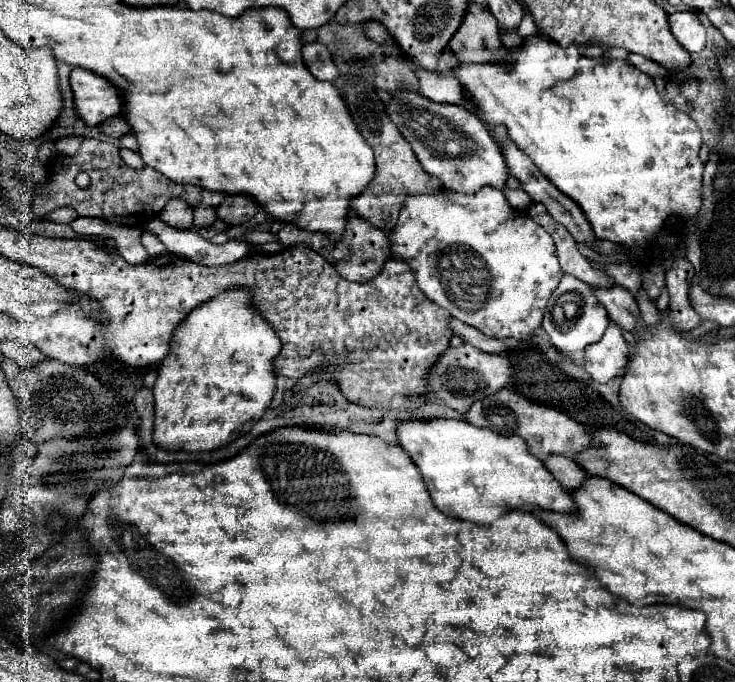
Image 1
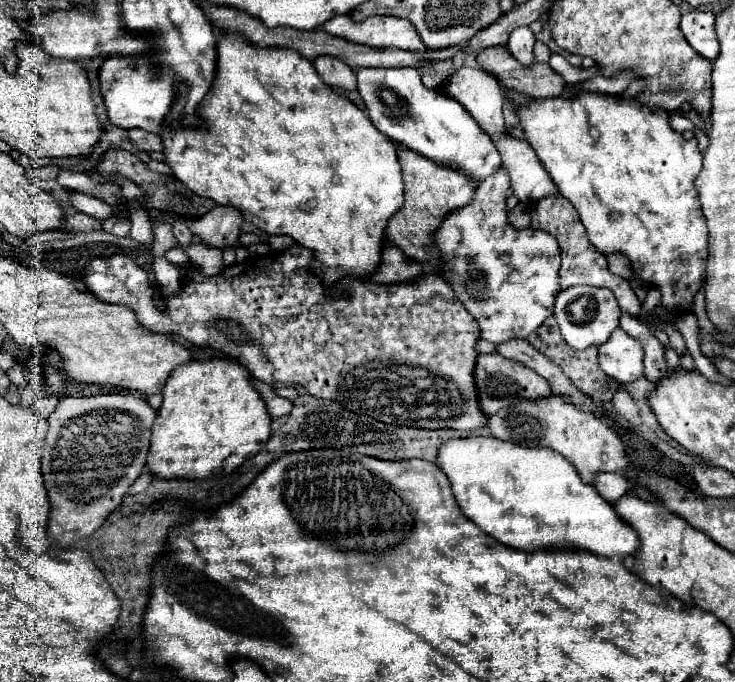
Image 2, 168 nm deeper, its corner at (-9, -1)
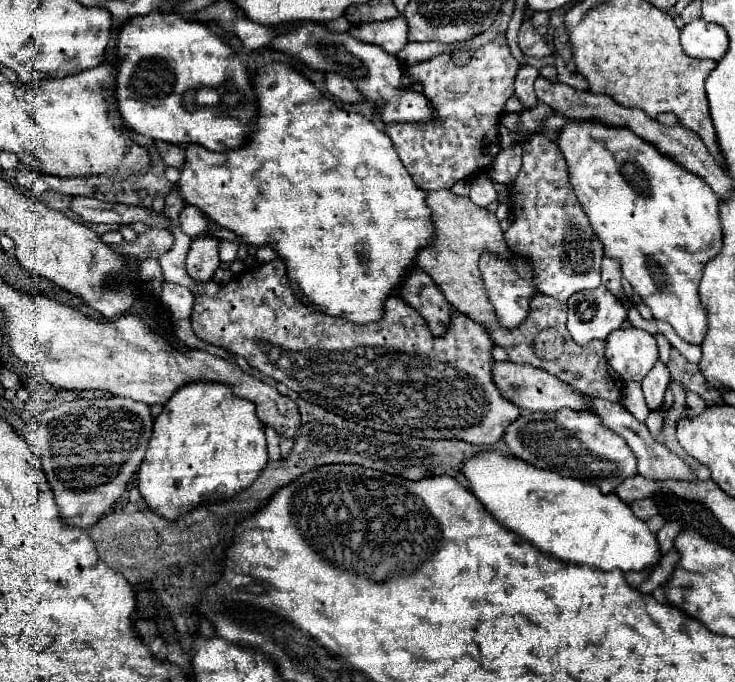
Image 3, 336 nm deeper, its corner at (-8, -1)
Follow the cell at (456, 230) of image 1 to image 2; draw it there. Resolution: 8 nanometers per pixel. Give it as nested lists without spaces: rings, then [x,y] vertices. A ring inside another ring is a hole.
[[[500,167],[492,177],[486,177],[470,205],[450,213],[440,225],[434,243],[444,257],[442,277],[456,291],[456,297],[464,307],[476,317],[480,325],[480,337],[492,343],[504,343],[510,339],[526,339],[534,329],[538,329],[550,315],[554,299],[558,295],[558,269],[560,269],[560,247],[558,241],[546,231],[524,229],[518,231],[507,221],[506,193],[510,189],[510,177],[504,167]]]

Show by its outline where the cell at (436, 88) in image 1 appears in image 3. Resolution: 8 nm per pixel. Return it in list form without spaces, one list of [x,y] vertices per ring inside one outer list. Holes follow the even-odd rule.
[[[403,15],[389,19],[389,21],[373,21],[373,23],[363,23],[363,25],[353,25],[349,29],[349,35],[363,41],[381,47],[389,55],[399,53],[401,47],[409,41],[409,29],[407,29],[407,19]]]

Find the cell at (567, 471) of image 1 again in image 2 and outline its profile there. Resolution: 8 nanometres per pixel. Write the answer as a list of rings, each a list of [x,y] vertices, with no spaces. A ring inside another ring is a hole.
[[[600,473],[594,487],[598,487],[598,493],[610,503],[618,501],[624,493],[628,493],[628,481],[620,473]]]

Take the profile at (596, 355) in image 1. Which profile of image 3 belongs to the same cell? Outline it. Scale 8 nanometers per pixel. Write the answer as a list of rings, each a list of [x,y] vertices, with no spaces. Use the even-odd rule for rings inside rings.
[[[635,327],[617,329],[607,337],[605,359],[625,381],[643,381],[659,359],[655,337]]]

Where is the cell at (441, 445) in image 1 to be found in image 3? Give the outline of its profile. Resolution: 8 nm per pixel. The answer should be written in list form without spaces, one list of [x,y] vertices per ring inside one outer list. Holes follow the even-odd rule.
[[[481,451],[471,459],[463,461],[459,473],[467,481],[471,493],[481,501],[481,505],[499,521],[505,529],[515,533],[517,537],[529,541],[541,553],[547,553],[563,563],[571,565],[587,565],[601,571],[641,571],[659,561],[659,547],[655,533],[649,531],[647,523],[637,519],[631,513],[631,507],[615,493],[601,493],[597,485],[585,483],[575,477],[563,477],[557,471],[535,467],[521,457],[503,455],[501,451]]]

